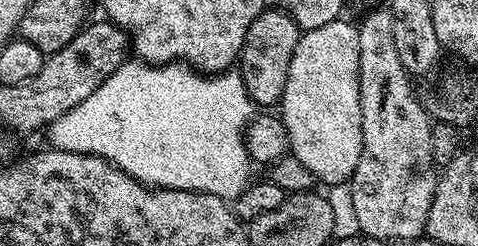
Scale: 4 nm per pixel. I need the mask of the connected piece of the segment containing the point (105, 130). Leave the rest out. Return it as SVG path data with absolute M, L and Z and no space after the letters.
M126 61L89 97L50 124L47 134L56 150L97 155L147 187L166 191L202 191L226 201L236 201L251 183L251 160L249 150L245 148L245 130L254 114L255 104L247 85L243 85L240 70L202 73L179 62L154 65Z

